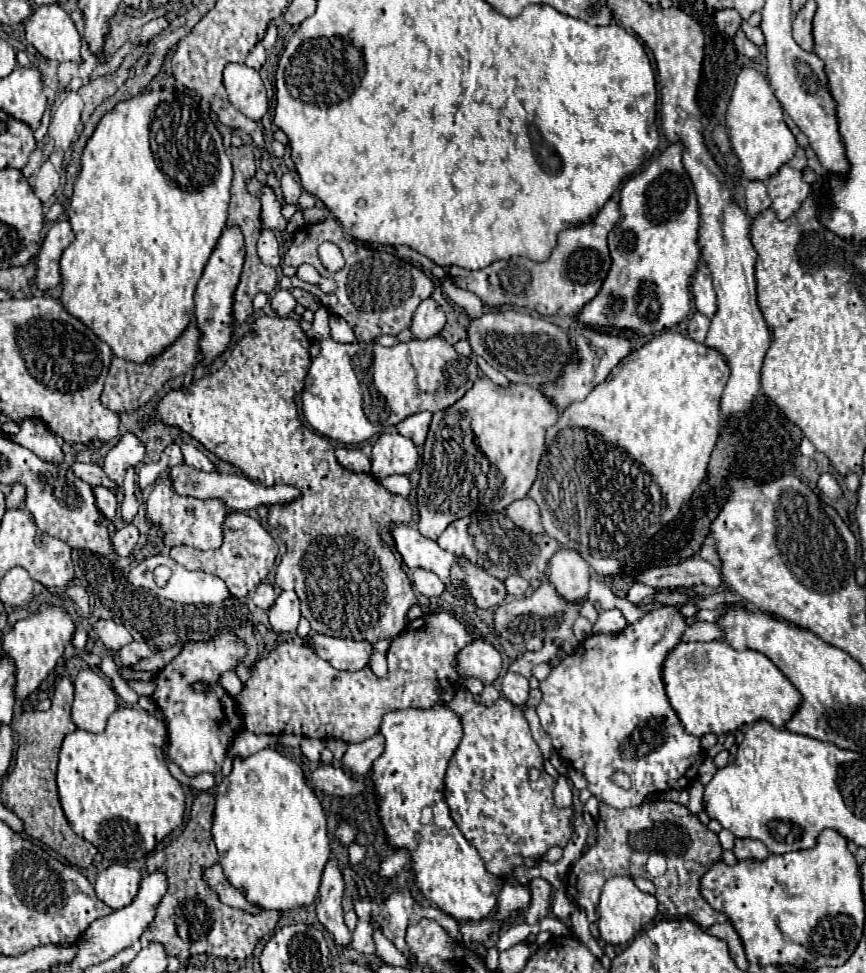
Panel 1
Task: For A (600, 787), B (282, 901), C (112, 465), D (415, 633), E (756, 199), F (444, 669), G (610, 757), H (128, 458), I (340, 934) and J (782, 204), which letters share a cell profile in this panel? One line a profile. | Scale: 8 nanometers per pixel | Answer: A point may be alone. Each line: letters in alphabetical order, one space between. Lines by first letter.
A G
B
C H
D F
E
I
J

